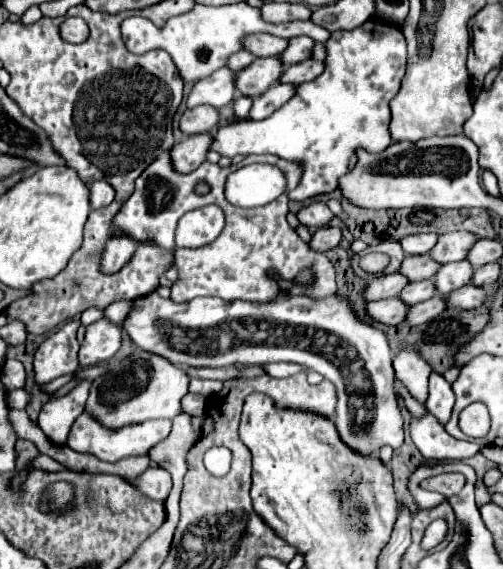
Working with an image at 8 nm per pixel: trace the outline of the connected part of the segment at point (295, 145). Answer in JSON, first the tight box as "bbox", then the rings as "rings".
{"bbox":[211,16,405,202],"rings":[[[373,16],[369,22],[351,31],[340,30],[331,34],[325,46],[325,70],[319,78],[311,82],[303,82],[297,86],[295,98],[291,98],[285,106],[281,106],[275,114],[271,114],[265,120],[239,120],[227,126],[221,126],[217,134],[211,140],[211,150],[215,150],[219,156],[233,158],[237,154],[249,156],[249,154],[275,154],[289,162],[299,162],[303,166],[301,180],[297,188],[291,192],[291,200],[305,202],[313,196],[327,194],[337,190],[339,176],[347,174],[351,166],[355,164],[355,152],[359,148],[367,152],[383,152],[391,144],[391,136],[387,134],[387,126],[391,120],[389,102],[399,92],[401,80],[405,76],[405,38],[403,32],[377,16]]]}

